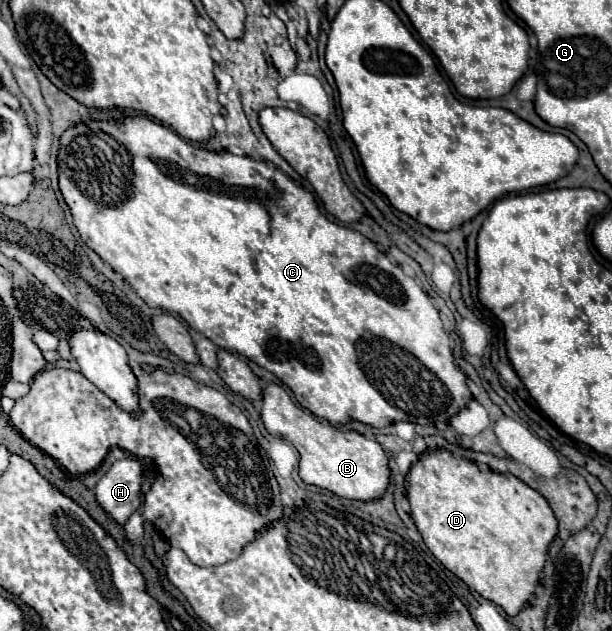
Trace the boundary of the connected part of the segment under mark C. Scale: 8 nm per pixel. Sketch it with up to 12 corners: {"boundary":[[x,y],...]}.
{"boundary":[[63,133],[81,239],[331,423],[465,407],[439,311],[265,161]]}

